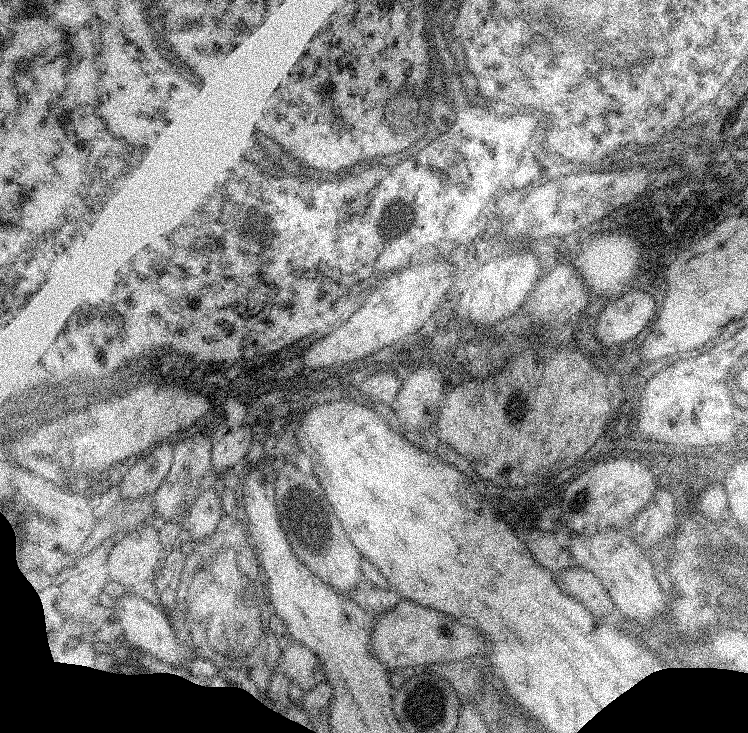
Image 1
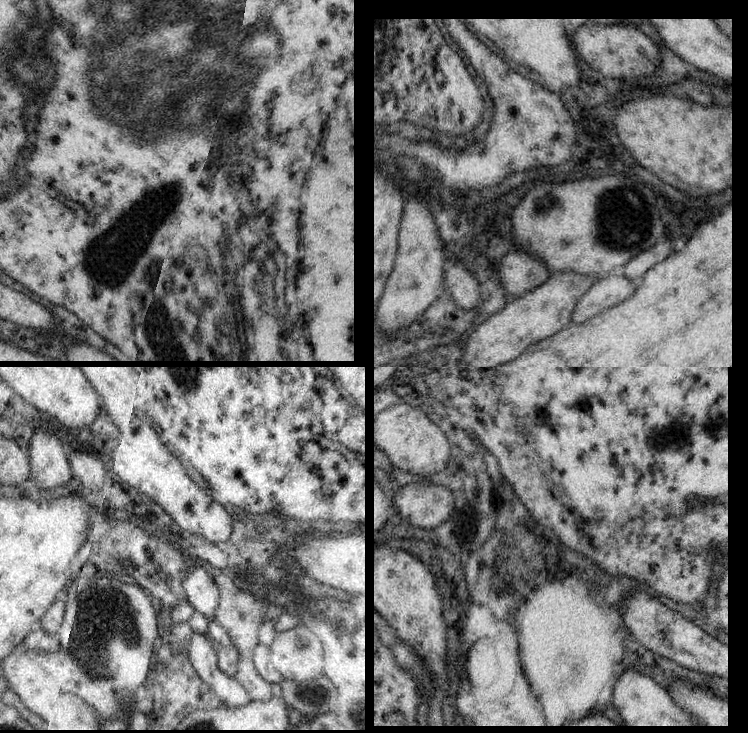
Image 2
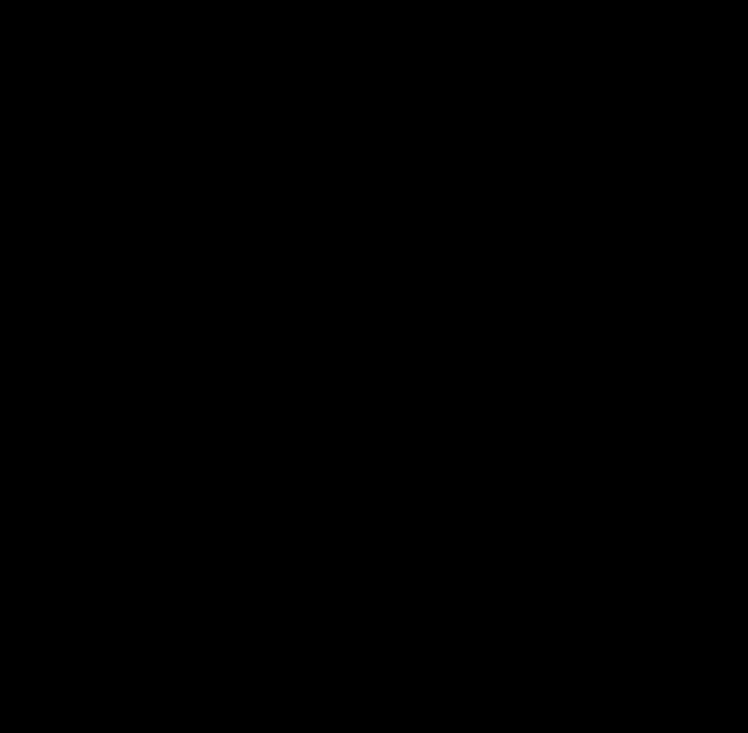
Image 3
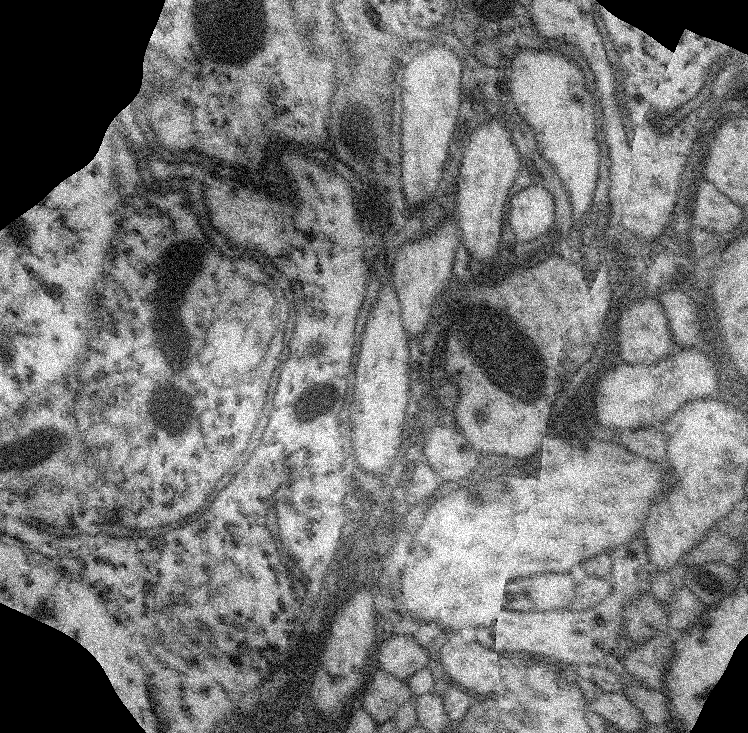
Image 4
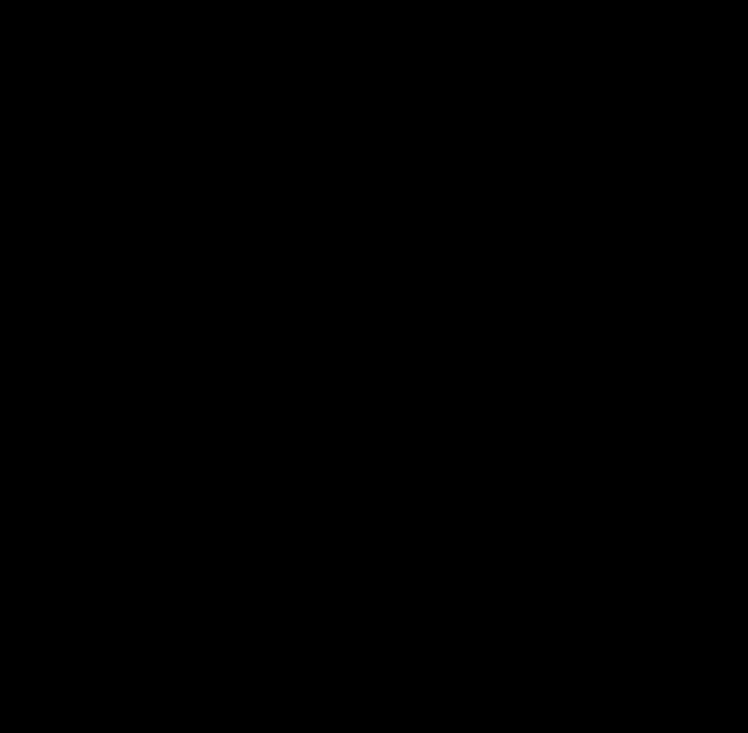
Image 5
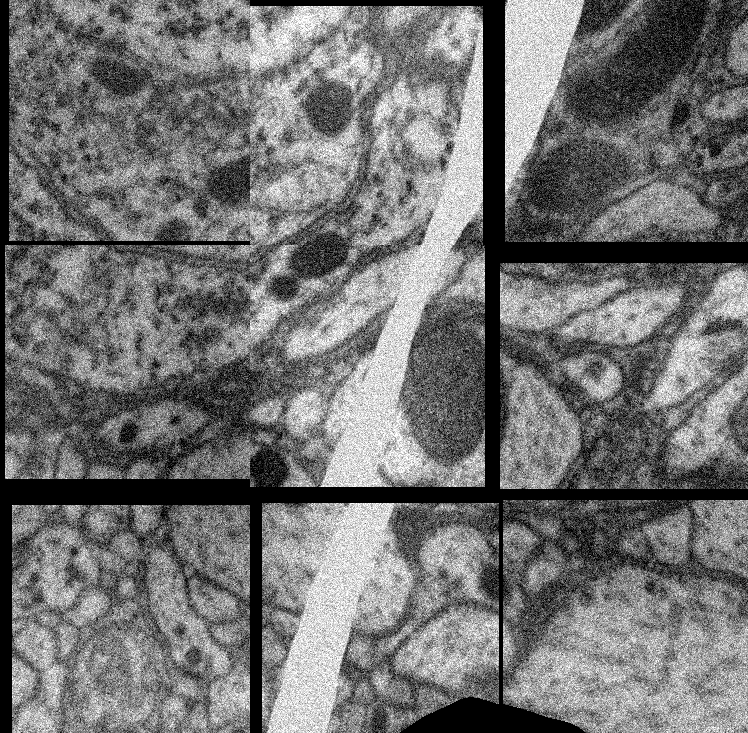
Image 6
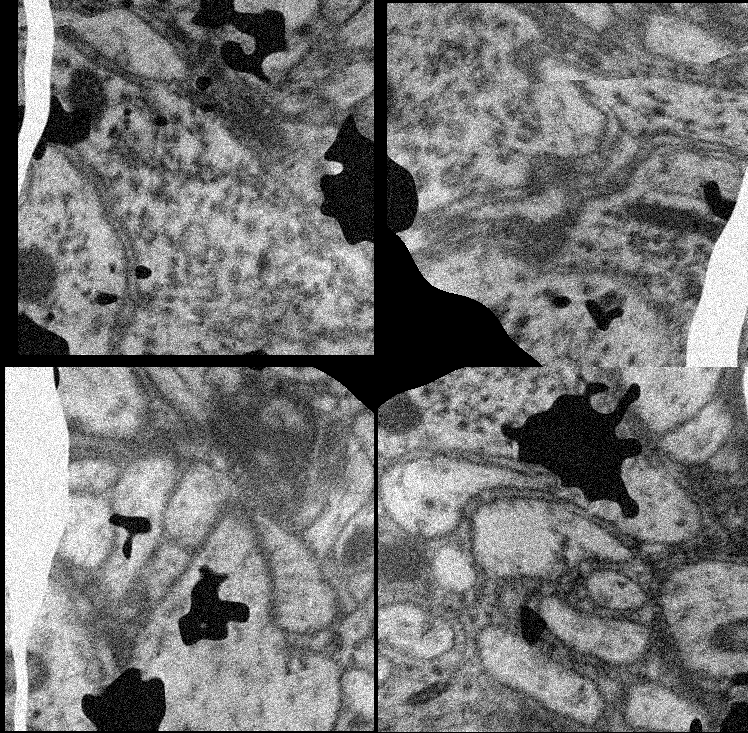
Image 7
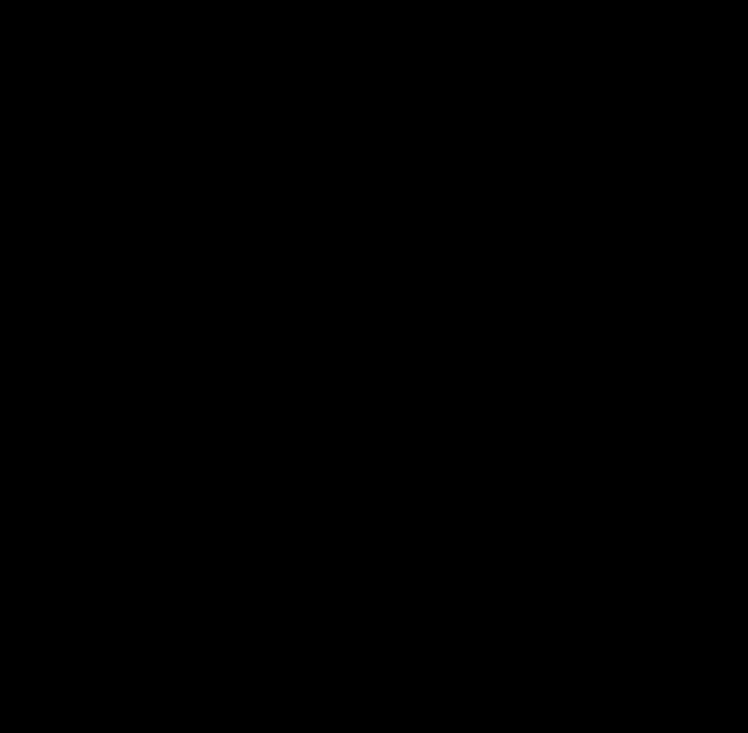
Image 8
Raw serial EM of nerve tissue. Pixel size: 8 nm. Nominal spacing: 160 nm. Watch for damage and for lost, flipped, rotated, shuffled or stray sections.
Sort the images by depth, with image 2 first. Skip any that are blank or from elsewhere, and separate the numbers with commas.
2, 1, 7, 4, 6

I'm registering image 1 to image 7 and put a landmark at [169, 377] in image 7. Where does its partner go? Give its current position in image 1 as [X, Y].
[681, 631]

